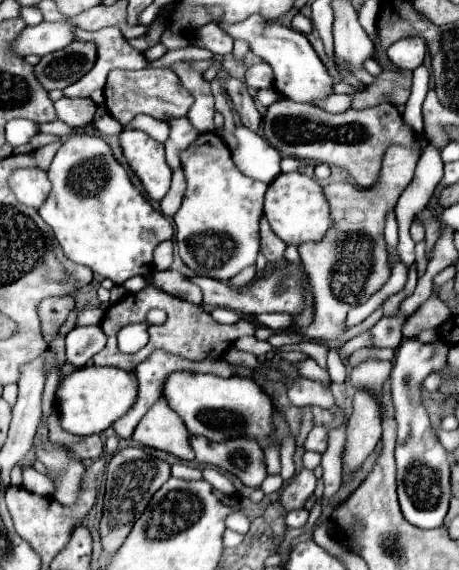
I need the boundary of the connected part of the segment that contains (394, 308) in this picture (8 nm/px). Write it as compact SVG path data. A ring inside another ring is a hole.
M412 265L410 267L410 275L408 275L408 283L406 283L406 287L402 289L402 291L398 291L396 295L392 295L390 299L386 299L386 303L382 305L382 309L384 309L384 315L396 315L398 313L398 307L400 307L400 303L414 291L414 287L416 287L416 265Z

